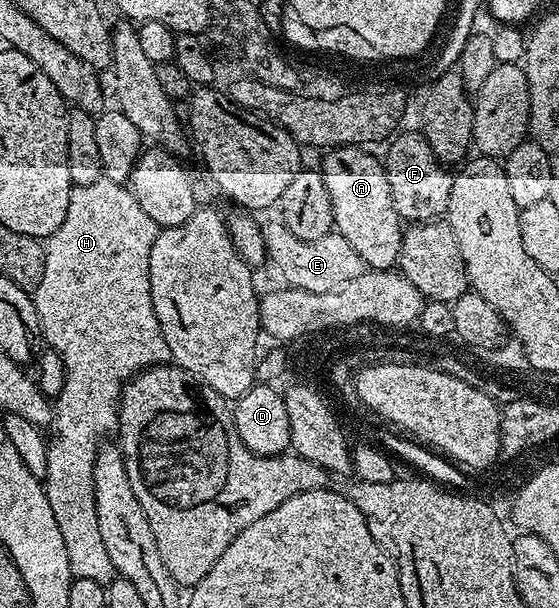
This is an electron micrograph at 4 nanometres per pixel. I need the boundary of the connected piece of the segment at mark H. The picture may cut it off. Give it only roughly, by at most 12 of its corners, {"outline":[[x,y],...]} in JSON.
{"outline":[[72,186],[33,291],[65,364],[45,489],[69,568],[113,574],[93,464],[140,370],[171,362],[160,229]]}

